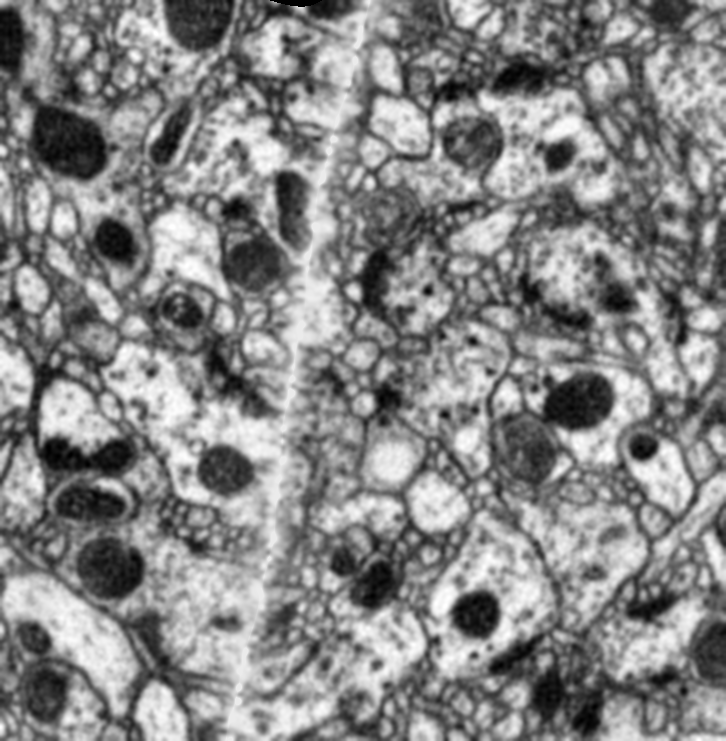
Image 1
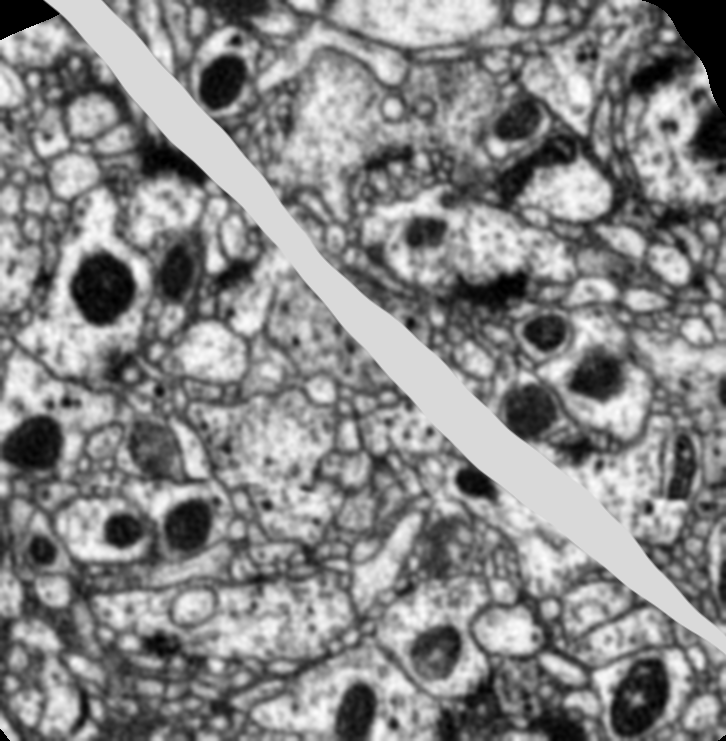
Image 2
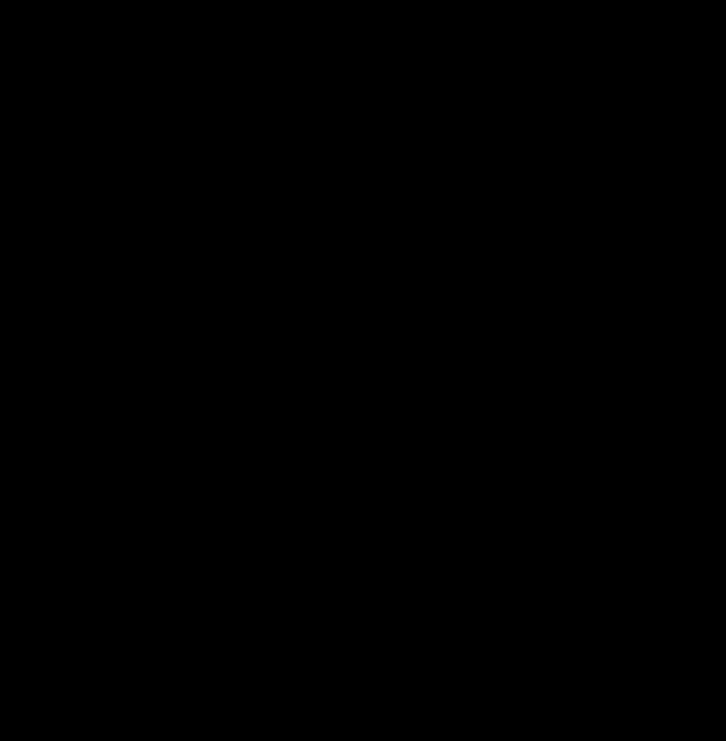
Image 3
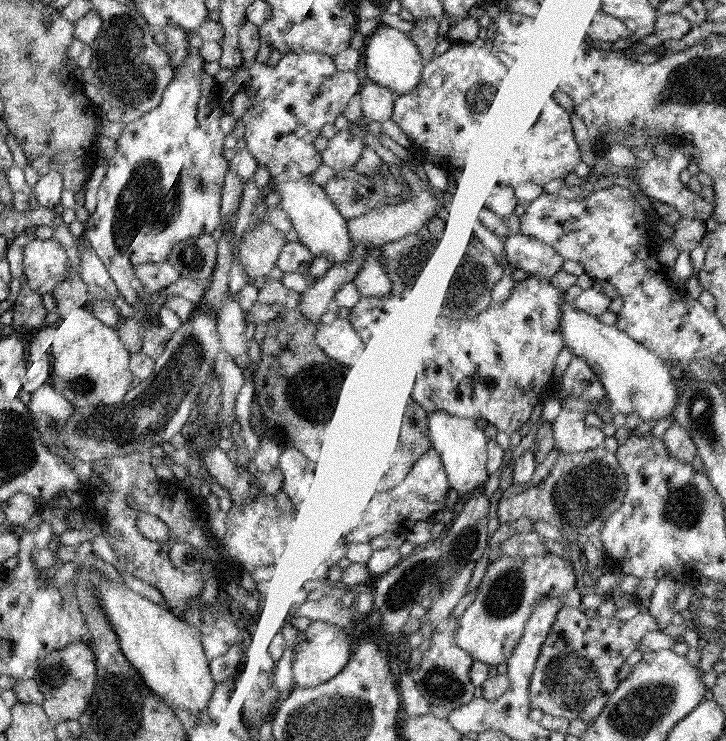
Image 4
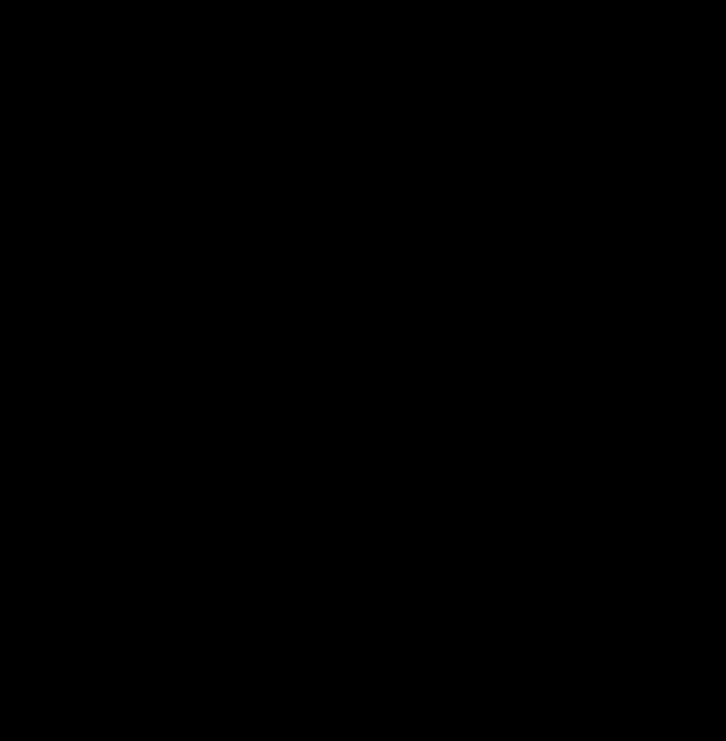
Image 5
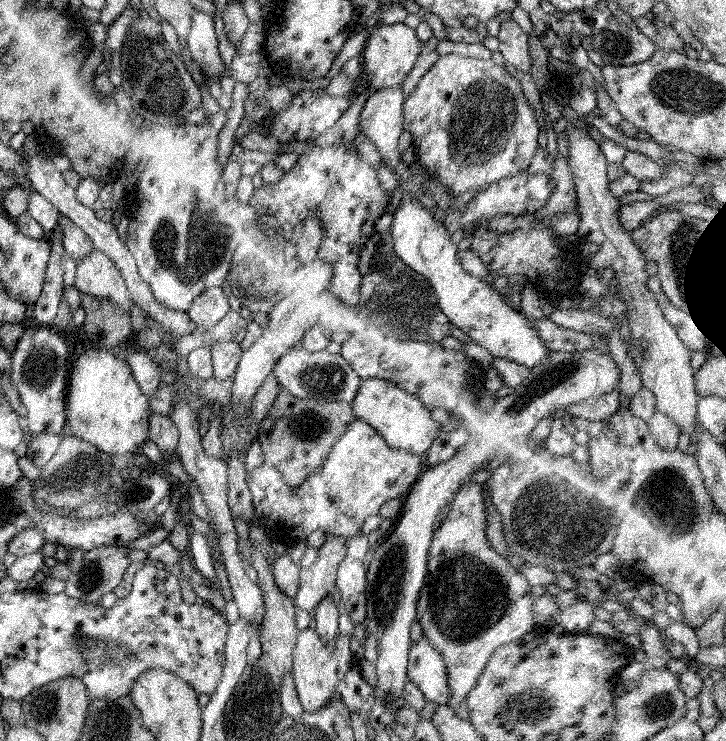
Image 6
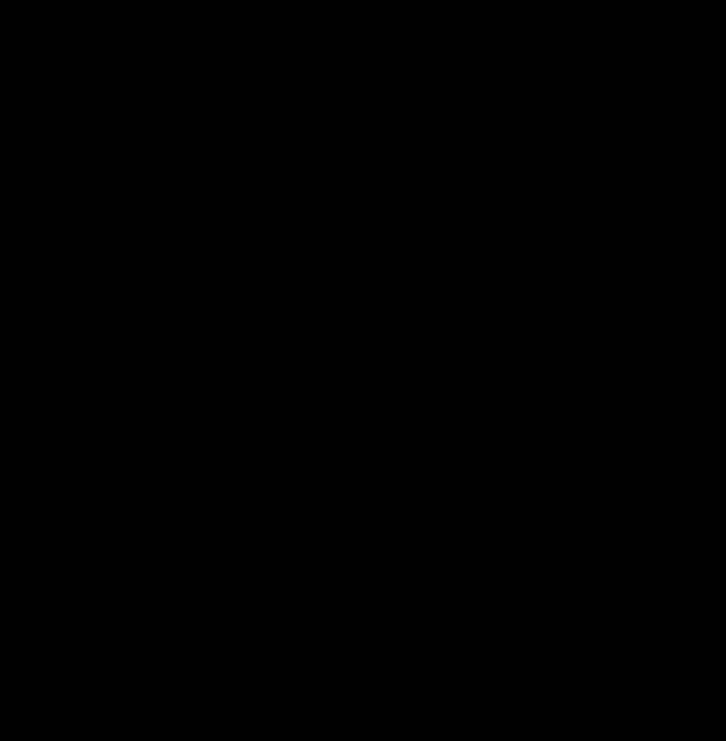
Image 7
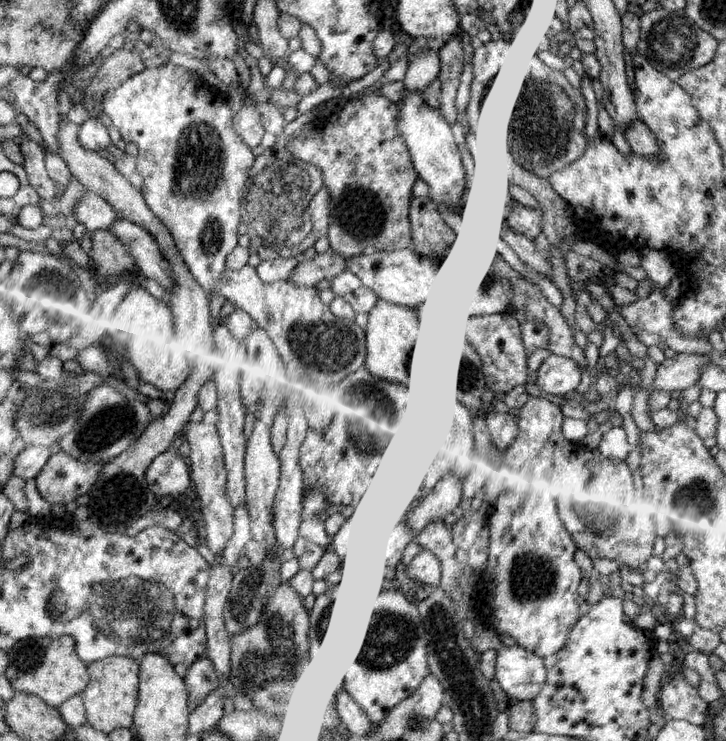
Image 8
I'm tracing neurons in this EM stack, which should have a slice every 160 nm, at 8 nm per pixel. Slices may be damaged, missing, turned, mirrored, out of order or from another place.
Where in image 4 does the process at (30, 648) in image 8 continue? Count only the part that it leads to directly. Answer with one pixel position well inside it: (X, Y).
(69, 679)

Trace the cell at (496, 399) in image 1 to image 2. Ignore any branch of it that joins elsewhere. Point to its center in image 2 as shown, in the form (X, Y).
(197, 466)

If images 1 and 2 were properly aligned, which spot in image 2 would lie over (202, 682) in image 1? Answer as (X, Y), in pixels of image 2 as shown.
(311, 53)

